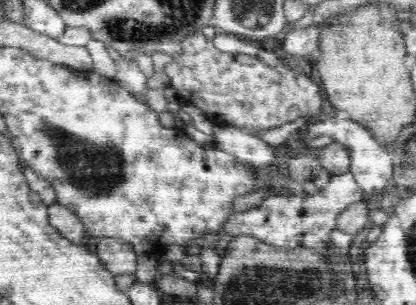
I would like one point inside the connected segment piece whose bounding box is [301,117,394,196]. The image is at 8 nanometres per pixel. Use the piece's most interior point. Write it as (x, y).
(371, 164)

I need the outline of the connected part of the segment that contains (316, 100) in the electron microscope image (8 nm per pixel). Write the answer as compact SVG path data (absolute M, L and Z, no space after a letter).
M194 32L180 42L183 55L174 56L174 62L168 63L164 71L168 75L168 85L178 95L179 104L193 105L202 110L204 115L216 126L236 126L250 130L258 135L261 130L280 127L284 123L292 123L303 117L320 115L322 110L322 87L302 72L296 72L287 58L275 68L266 66L260 58L246 54L229 54L221 52L211 40L206 40L202 32Z

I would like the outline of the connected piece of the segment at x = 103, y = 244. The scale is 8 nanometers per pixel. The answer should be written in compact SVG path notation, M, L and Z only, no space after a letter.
M100 237L96 250L104 267L114 276L135 272L137 252L130 243L122 239Z

